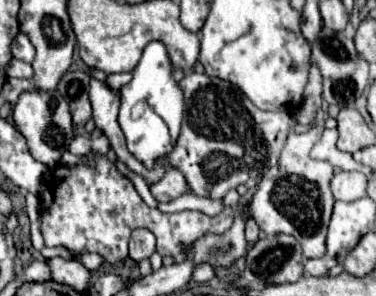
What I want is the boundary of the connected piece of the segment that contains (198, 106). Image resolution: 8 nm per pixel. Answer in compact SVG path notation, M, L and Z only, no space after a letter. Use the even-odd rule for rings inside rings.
M190 72L180 86L186 96L186 114L176 148L168 160L178 168L194 194L222 200L228 190L238 188L248 178L258 178L278 162L288 132L296 118L288 112L264 112L256 108L236 86Z

